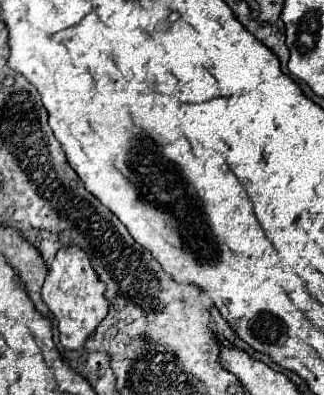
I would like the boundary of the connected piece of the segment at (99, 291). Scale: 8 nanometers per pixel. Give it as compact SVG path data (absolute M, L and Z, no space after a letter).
M77 246L61 248L49 268L41 296L59 324L61 344L65 350L81 350L85 346L85 340L97 330L101 320L107 316L109 304L103 294L105 284L97 278L89 256Z

